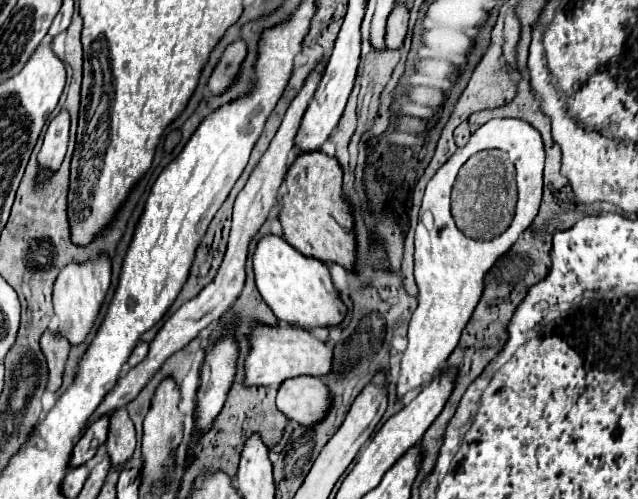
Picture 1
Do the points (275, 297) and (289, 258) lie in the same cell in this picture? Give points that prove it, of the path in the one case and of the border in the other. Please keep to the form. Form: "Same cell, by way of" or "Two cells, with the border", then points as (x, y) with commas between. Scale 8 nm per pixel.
Same cell, by way of (290, 278)

